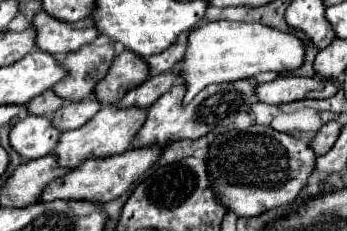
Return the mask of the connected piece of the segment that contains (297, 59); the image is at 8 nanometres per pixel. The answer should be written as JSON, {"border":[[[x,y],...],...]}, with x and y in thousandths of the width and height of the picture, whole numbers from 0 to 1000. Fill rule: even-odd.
{"border":[[[663,87],[599,95],[582,121],[548,139],[530,277],[513,303],[519,329],[530,329],[542,381],[530,450],[542,450],[582,381],[622,355],[732,338],[738,320],[767,303],[790,303],[801,320],[859,303],[876,277],[876,234],[882,234],[876,182],[836,139],[813,139],[749,95],[663,95]]]}

